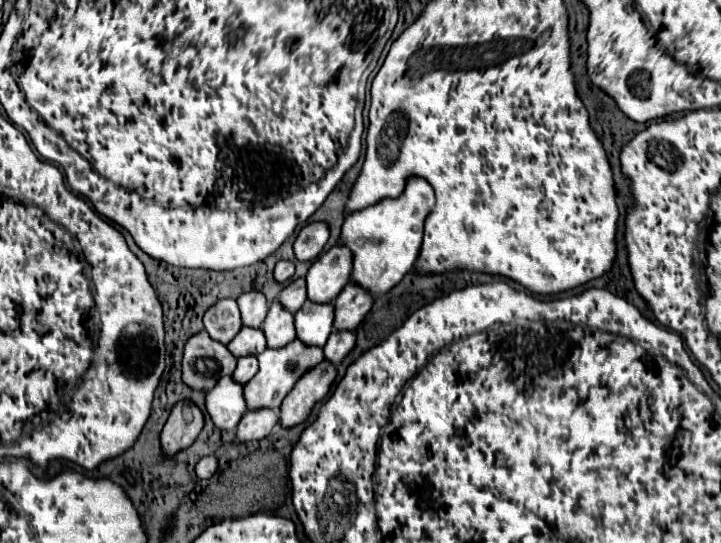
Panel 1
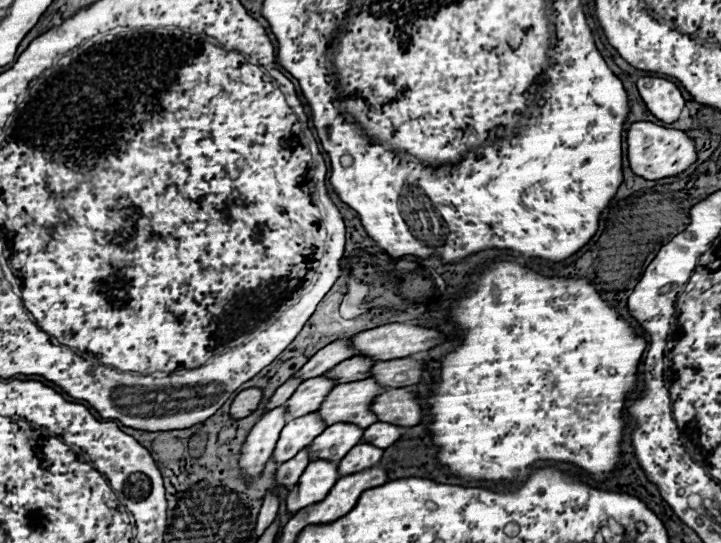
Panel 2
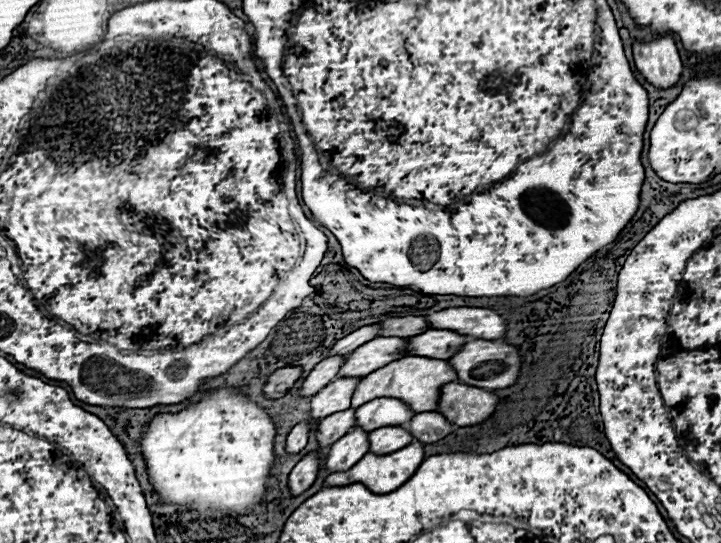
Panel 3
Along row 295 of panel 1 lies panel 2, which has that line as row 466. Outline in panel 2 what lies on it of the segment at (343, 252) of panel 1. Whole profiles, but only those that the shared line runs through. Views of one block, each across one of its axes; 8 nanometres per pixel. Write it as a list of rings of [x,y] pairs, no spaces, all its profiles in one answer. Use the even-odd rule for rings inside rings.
[[[330,460],[310,462],[292,494],[288,494],[286,498],[288,512],[298,512],[308,504],[316,504],[316,500],[322,500],[328,494],[328,488],[332,488],[332,484],[336,484],[338,478],[340,472],[336,462]]]

